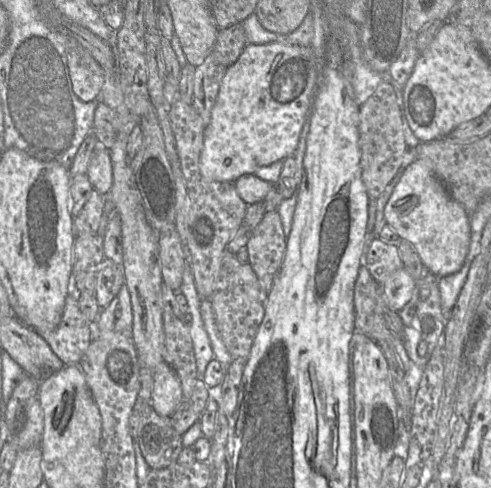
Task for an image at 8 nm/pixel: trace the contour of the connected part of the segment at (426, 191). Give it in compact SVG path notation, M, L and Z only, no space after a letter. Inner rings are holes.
M417 158L407 166L385 206L384 217L402 240L415 247L434 276L455 274L463 267L471 242L469 214L453 199L428 161Z

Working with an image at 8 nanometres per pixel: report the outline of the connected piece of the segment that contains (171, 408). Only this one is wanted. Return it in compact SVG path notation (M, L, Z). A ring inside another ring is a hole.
M163 361L153 371L153 380L150 401L154 410L161 416L172 415L184 399L178 376Z

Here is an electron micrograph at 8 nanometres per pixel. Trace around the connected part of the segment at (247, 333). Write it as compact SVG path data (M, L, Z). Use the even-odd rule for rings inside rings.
M225 250L220 261L218 279L209 299L220 337L233 359L246 360L249 356L264 317L266 296L267 293L262 288L250 264L240 263L235 254Z

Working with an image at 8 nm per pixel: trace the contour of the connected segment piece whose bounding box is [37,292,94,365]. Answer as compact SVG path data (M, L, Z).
M76 292L67 295L58 326L48 332L37 332L64 365L78 365L94 339L94 325L81 312Z

